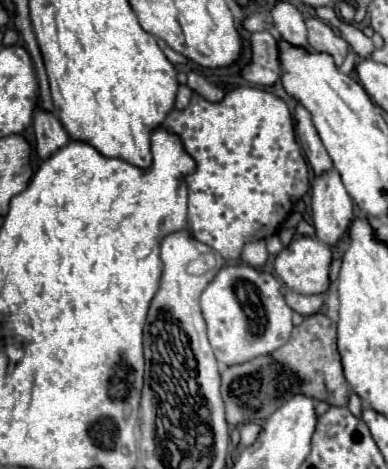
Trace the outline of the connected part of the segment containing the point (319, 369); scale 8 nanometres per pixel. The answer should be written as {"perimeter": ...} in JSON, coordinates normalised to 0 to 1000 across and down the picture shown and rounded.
{"perimeter":[[[838,670],[791,674],[755,699],[755,716],[719,746],[631,776],[590,780],[570,797],[570,840],[580,853],[580,887],[595,908],[683,896],[683,887],[704,883],[760,840],[807,844],[807,853],[843,857],[848,866],[894,866],[905,827],[884,802],[869,751],[869,691]]]}

